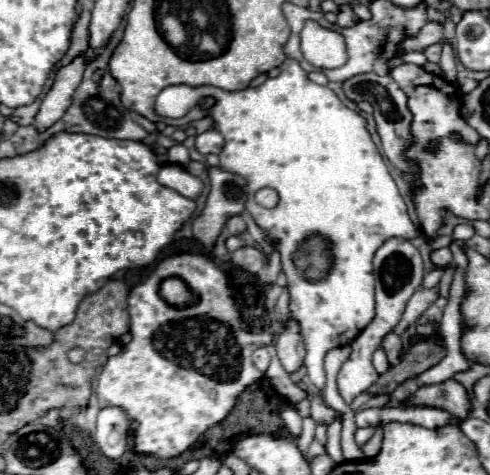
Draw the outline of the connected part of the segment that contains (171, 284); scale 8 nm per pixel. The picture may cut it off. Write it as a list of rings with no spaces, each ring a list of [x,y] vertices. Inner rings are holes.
[[[166,278],[160,284],[160,296],[174,308],[186,308],[196,302],[196,294],[180,280],[180,278]]]

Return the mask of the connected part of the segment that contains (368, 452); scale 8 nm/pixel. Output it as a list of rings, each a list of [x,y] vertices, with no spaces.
[[[376,428],[376,434],[368,444],[362,446],[362,452],[366,458],[374,458],[380,452],[380,446],[382,446],[382,428]]]

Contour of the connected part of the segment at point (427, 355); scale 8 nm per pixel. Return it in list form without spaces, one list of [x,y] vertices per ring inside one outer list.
[[[430,336],[422,342],[418,342],[410,352],[404,352],[404,358],[400,364],[390,366],[388,372],[384,372],[376,384],[368,390],[370,394],[380,394],[380,392],[392,392],[396,386],[400,386],[404,380],[422,374],[430,366],[438,364],[446,356],[446,346],[438,344],[438,336]]]

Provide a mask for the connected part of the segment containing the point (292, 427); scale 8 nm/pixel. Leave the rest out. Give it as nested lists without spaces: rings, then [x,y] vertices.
[[[286,406],[280,410],[280,418],[284,420],[284,426],[290,430],[292,436],[300,436],[300,428],[302,428],[302,418],[300,414],[292,408],[292,406]]]

